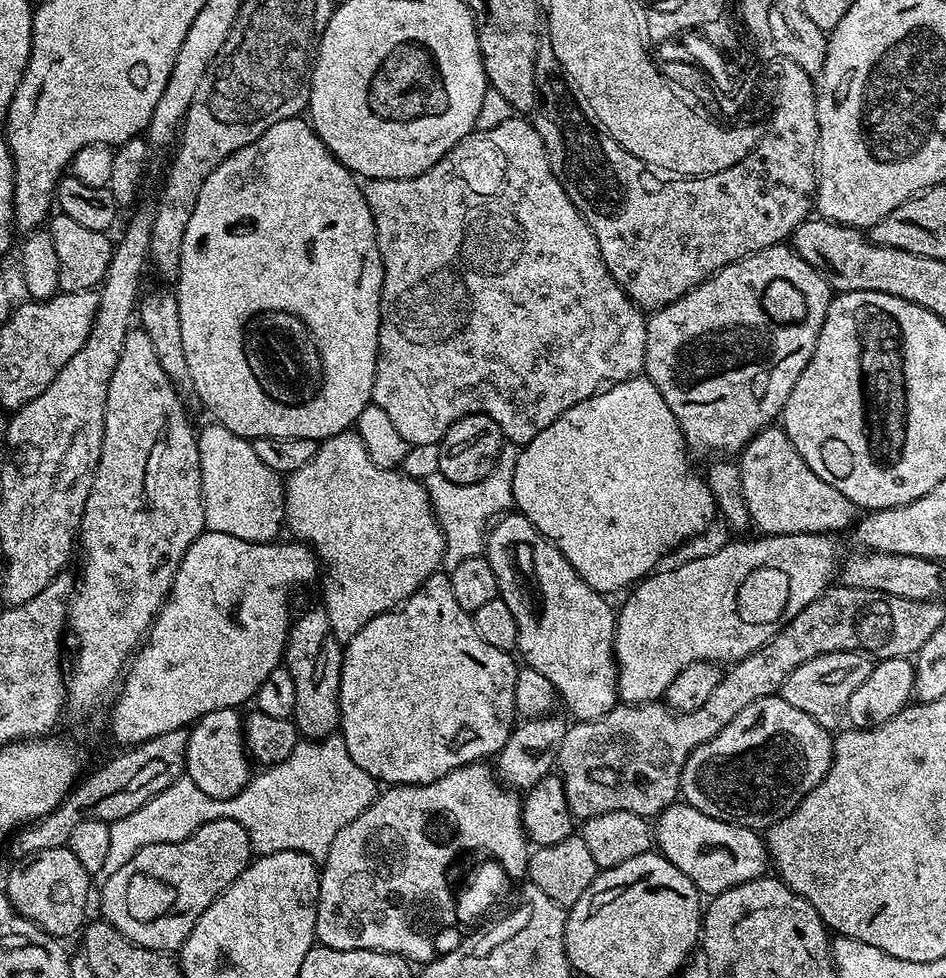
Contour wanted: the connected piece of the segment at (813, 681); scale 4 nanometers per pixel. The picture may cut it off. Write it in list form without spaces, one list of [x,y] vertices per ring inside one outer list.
[[[846,648],[830,654],[818,654],[818,658],[810,658],[802,662],[784,680],[782,695],[790,706],[798,706],[802,714],[810,714],[814,722],[818,722],[824,728],[836,730],[845,723],[848,707],[850,706],[850,694],[870,678],[874,660],[868,653],[854,648]]]

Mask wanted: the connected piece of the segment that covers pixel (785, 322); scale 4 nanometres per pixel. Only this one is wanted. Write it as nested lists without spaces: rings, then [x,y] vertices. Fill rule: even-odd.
[[[781,242],[772,248],[763,248],[753,256],[744,256],[740,260],[735,260],[734,263],[709,276],[707,280],[703,280],[698,286],[691,288],[682,298],[670,302],[670,306],[660,308],[647,317],[643,375],[656,387],[658,394],[666,398],[666,406],[670,406],[670,414],[674,414],[680,432],[684,435],[684,443],[693,453],[739,453],[745,444],[751,442],[763,428],[769,427],[775,421],[772,420],[775,416],[777,419],[783,413],[786,398],[790,398],[790,390],[794,390],[794,382],[798,382],[802,370],[806,370],[806,362],[810,362],[814,354],[814,346],[818,342],[818,334],[822,330],[822,322],[826,318],[828,303],[831,302],[833,295],[822,273],[814,270],[814,266],[810,266],[810,262],[802,259],[787,243]]]

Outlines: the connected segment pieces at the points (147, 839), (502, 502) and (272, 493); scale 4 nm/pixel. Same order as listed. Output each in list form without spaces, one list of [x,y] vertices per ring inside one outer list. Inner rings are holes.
[[[333,734],[325,740],[305,740],[300,738],[289,756],[284,761],[271,765],[267,770],[260,770],[253,775],[248,784],[230,799],[211,798],[203,793],[193,780],[187,776],[175,780],[160,795],[156,795],[150,802],[143,804],[134,814],[126,818],[110,822],[109,853],[106,854],[105,865],[99,873],[104,879],[130,862],[134,854],[148,845],[169,844],[184,841],[195,833],[202,825],[216,820],[232,820],[238,822],[247,831],[251,840],[253,853],[269,856],[275,852],[301,852],[317,862],[322,862],[330,854],[330,846],[338,835],[342,826],[350,826],[362,810],[366,810],[374,803],[378,795],[378,781],[354,758],[350,758],[350,750],[346,746],[343,735]]]
[[[508,442],[500,451],[494,470],[478,482],[473,484],[450,482],[450,478],[443,476],[440,471],[422,480],[424,488],[428,491],[438,526],[444,535],[443,567],[445,569],[450,570],[458,566],[458,562],[466,562],[466,558],[474,558],[485,551],[490,525],[513,507],[512,483],[514,466],[517,462],[517,445]]]
[[[208,422],[208,425],[203,429],[199,429],[196,441],[198,442],[198,454],[200,455],[200,477],[202,478],[202,498],[204,499],[204,523],[207,531],[221,532],[222,534],[234,534],[234,538],[242,538],[249,540],[255,544],[266,544],[277,539],[276,536],[285,527],[286,521],[284,518],[284,485],[281,473],[270,470],[270,466],[266,466],[258,459],[258,454],[254,454],[254,446],[251,440],[243,440],[238,434],[234,434],[230,430],[226,430],[226,426],[215,422]]]

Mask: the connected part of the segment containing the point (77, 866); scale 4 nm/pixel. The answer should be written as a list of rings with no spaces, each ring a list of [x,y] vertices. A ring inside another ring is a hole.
[[[67,846],[42,850],[27,857],[21,868],[12,868],[4,880],[3,895],[30,922],[37,924],[46,934],[57,938],[72,936],[85,927],[84,911],[88,908],[88,880],[90,873],[74,858]]]

